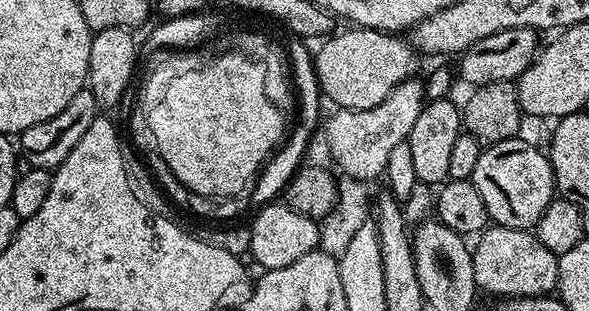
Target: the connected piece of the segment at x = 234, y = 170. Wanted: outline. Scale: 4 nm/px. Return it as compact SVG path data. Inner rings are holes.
M243 54L241 58L220 58L220 62L216 62L216 66L208 66L208 70L200 70L200 74L184 74L184 78L176 78L176 82L172 82L172 86L168 86L168 98L163 98L159 101L159 105L151 109L150 132L153 133L156 152L169 165L170 172L177 178L185 191L201 194L207 198L230 198L243 195L273 151L281 145L286 134L286 122L284 126L284 118L280 115L279 105L266 96L266 89L263 88L263 74L263 65L247 54Z

